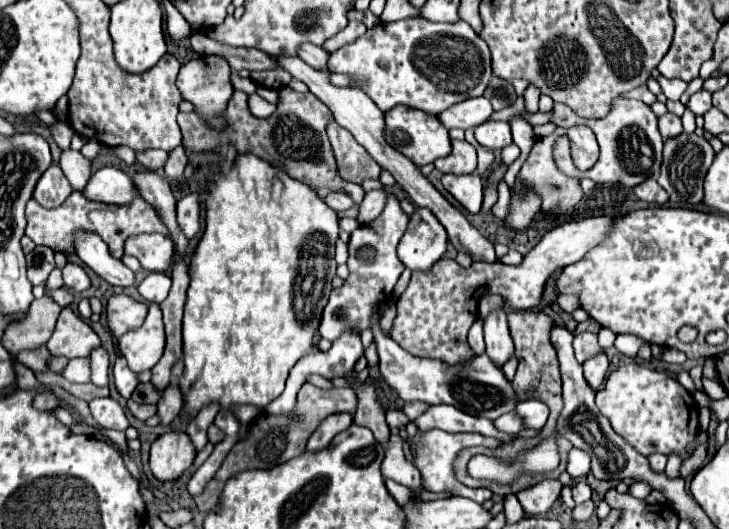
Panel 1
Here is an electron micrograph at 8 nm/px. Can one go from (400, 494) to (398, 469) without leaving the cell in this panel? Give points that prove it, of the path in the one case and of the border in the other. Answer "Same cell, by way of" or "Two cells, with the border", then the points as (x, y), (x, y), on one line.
Two cells, with the border (385, 479), (392, 479), (393, 481), (395, 481), (395, 483), (400, 483), (402, 486), (409, 487), (409, 489), (414, 489), (416, 492)

